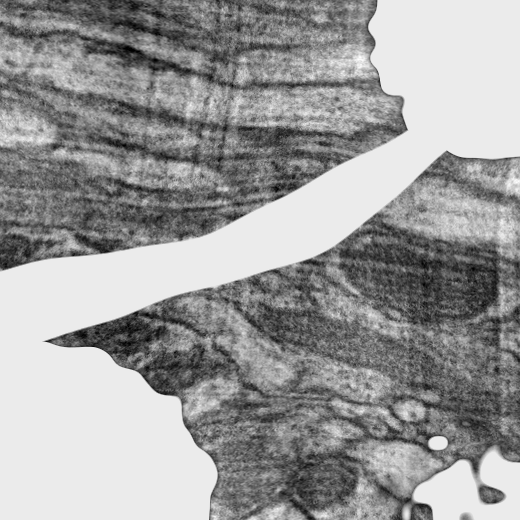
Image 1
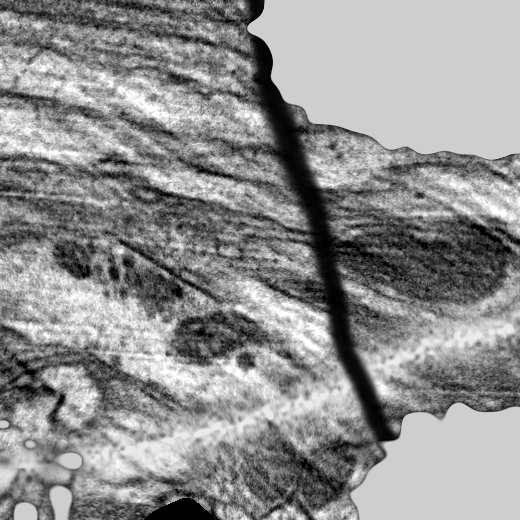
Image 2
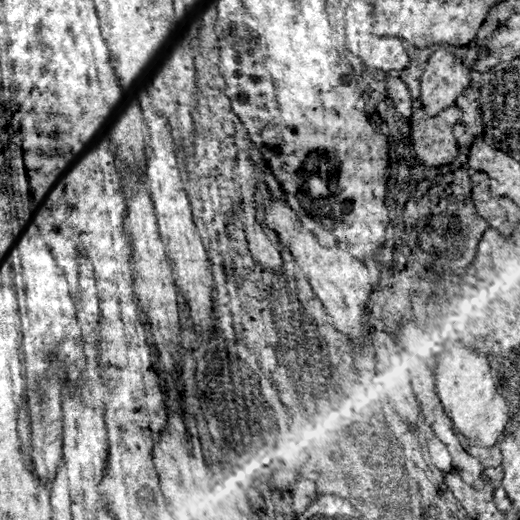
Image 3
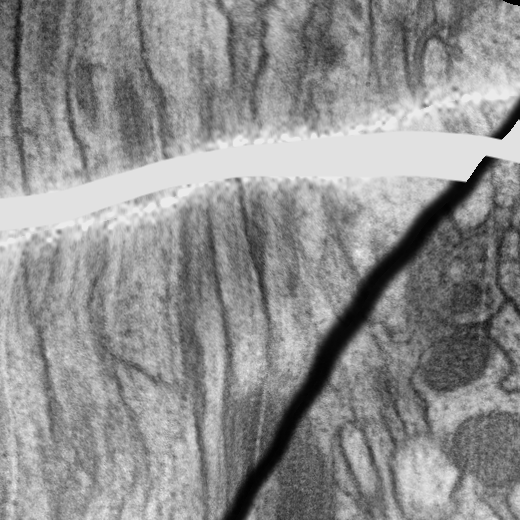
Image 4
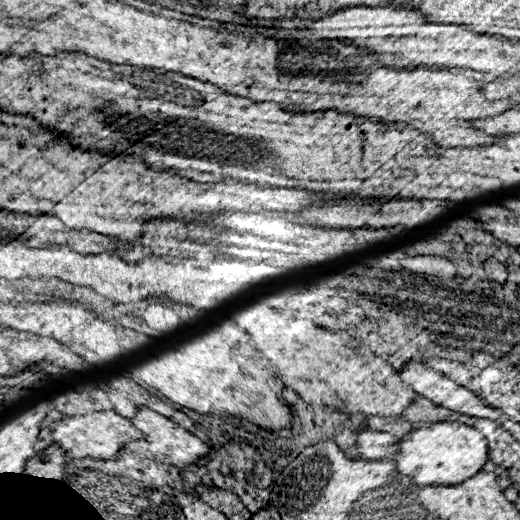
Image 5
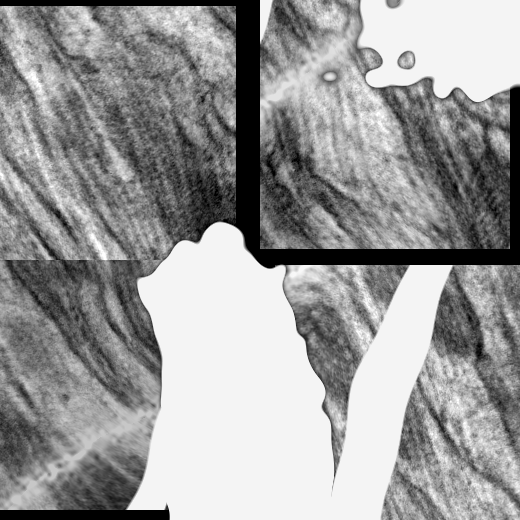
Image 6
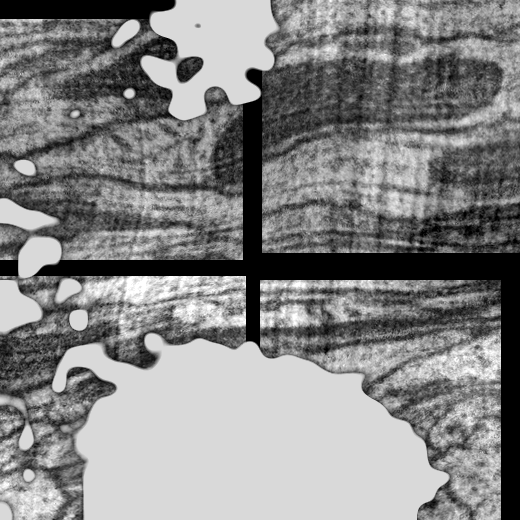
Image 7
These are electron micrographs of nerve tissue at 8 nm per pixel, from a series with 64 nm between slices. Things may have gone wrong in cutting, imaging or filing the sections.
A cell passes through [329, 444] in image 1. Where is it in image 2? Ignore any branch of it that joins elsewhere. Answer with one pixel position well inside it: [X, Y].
[349, 420]

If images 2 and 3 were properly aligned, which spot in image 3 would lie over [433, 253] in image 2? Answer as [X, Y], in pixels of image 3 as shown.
[233, 436]

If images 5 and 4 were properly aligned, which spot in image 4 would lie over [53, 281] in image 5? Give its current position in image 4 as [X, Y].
[309, 33]

